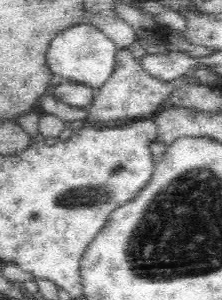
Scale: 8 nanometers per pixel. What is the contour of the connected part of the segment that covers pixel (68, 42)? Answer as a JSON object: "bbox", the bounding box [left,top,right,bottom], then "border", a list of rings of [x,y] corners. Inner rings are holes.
{"bbox":[45,23,119,89],"border":[[[75,23],[51,39],[45,59],[47,59],[47,69],[53,75],[61,75],[65,81],[75,81],[99,89],[113,75],[117,53],[119,53],[117,45],[103,31],[99,31],[89,23]]]}

